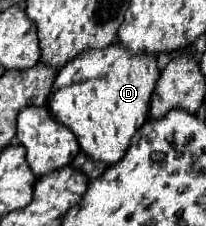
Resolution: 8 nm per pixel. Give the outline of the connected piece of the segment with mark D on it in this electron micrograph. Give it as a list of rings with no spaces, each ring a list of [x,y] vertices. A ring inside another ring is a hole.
[[[111,44],[103,50],[79,54],[69,66],[63,66],[57,72],[47,106],[59,124],[73,130],[85,156],[93,162],[111,166],[123,158],[137,128],[143,126],[157,78],[159,70],[155,54],[133,56],[127,50],[121,50],[119,44]]]

